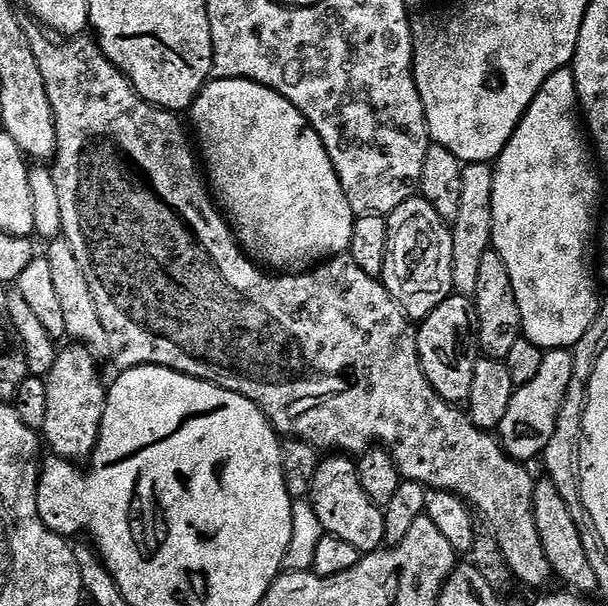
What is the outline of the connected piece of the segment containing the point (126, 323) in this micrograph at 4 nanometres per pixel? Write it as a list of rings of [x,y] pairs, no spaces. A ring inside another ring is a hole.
[[[37,24],[26,25],[25,31],[27,40],[31,40],[35,60],[39,60],[39,70],[43,72],[43,84],[47,84],[47,96],[51,100],[55,116],[57,166],[54,165],[52,171],[55,184],[59,188],[59,205],[63,207],[63,234],[70,242],[80,244],[83,250],[85,245],[85,250],[89,253],[87,273],[91,292],[99,308],[99,320],[107,332],[108,353],[113,354],[118,367],[121,370],[133,370],[136,366],[165,366],[168,370],[177,370],[180,374],[189,374],[192,378],[201,378],[204,382],[242,394],[244,398],[261,407],[278,435],[301,438],[321,452],[341,451],[349,456],[360,456],[380,444],[392,455],[404,481],[421,482],[434,491],[448,490],[464,498],[478,515],[487,518],[487,524],[495,528],[499,548],[518,583],[522,582],[525,586],[545,586],[549,581],[554,581],[553,569],[547,560],[547,552],[543,552],[543,540],[539,540],[539,528],[535,525],[535,488],[538,479],[533,478],[532,472],[528,470],[530,467],[524,461],[513,459],[504,450],[496,433],[480,430],[460,405],[443,401],[435,392],[435,388],[431,388],[419,360],[417,326],[414,319],[394,300],[391,292],[387,292],[384,281],[380,277],[363,272],[363,268],[359,268],[359,264],[348,256],[328,259],[314,266],[312,270],[299,274],[266,272],[241,249],[233,227],[219,209],[207,185],[194,143],[190,135],[189,138],[185,135],[184,124],[177,119],[180,117],[174,111],[163,110],[160,106],[153,106],[140,98],[137,89],[131,85],[124,72],[115,64],[111,64],[111,60],[107,60],[96,37],[73,36],[68,40],[54,40]]]

